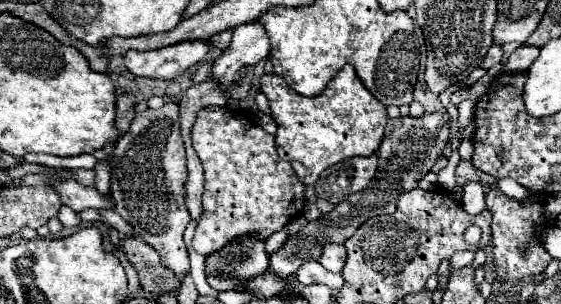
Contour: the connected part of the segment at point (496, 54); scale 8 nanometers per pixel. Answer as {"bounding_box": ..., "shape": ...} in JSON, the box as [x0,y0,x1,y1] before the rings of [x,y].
{"bounding_box":[482,43,502,69],"shape":[[[496,43],[496,45],[492,45],[490,47],[490,51],[488,51],[488,57],[486,57],[486,61],[482,61],[482,67],[484,69],[490,69],[490,67],[494,67],[494,65],[498,65],[500,61],[502,61],[502,47]]]}

